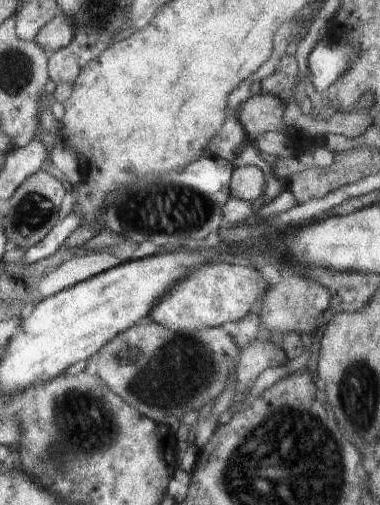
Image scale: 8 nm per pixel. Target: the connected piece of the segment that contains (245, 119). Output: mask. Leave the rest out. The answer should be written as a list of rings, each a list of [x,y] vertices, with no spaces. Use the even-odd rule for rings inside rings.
[[[270,94],[251,95],[241,107],[240,122],[247,133],[282,132],[286,105],[280,98]]]

